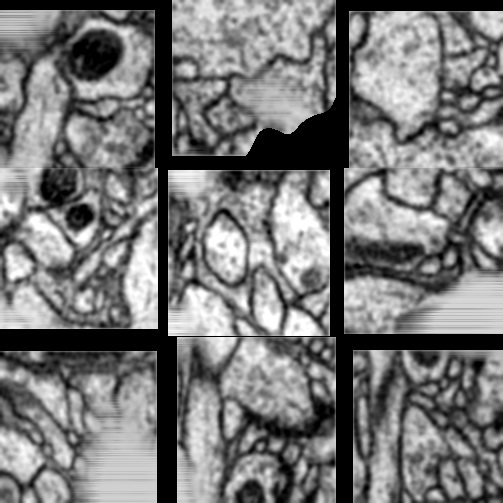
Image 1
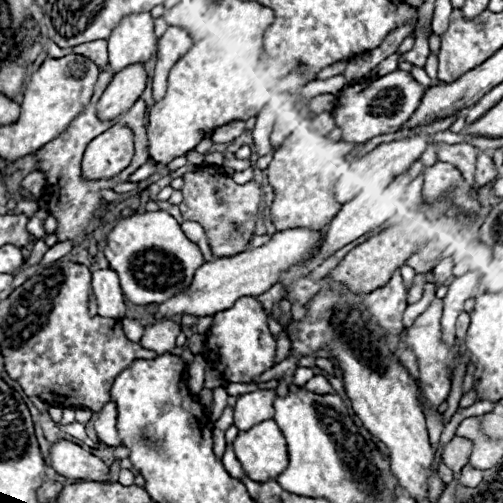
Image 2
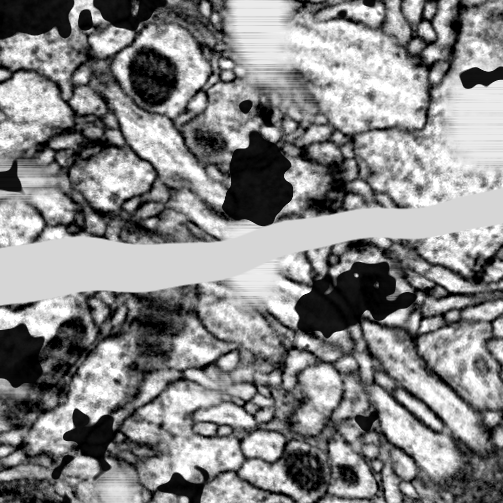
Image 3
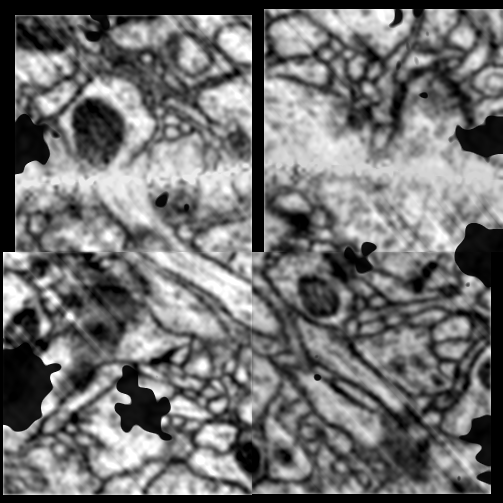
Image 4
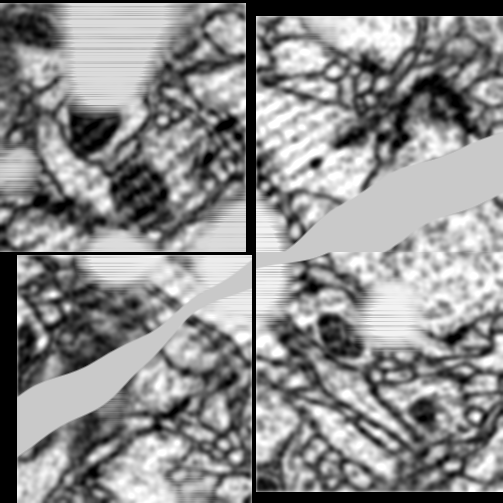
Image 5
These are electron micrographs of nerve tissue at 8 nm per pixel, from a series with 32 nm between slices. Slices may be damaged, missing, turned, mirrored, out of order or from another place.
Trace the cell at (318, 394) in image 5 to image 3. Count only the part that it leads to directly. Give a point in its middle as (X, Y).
(346, 364)

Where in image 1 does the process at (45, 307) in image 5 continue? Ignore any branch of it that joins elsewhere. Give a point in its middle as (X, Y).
(431, 267)

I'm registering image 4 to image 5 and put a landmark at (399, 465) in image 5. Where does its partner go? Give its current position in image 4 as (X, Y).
(379, 424)

